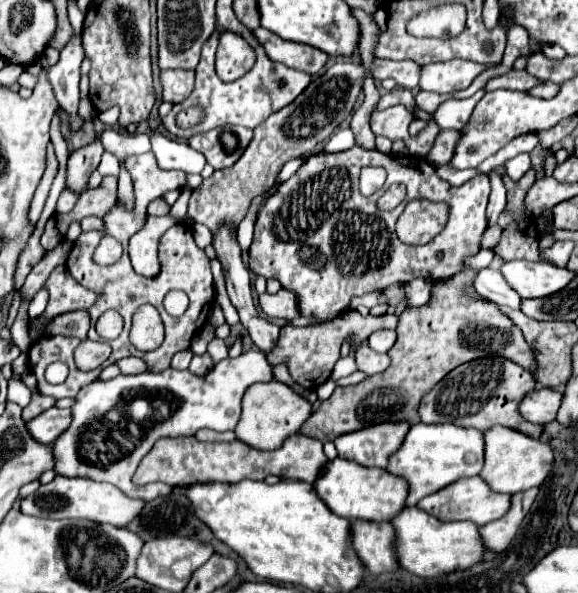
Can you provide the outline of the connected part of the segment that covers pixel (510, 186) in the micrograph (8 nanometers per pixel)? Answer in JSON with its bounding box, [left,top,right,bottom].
[503,169,535,215]

